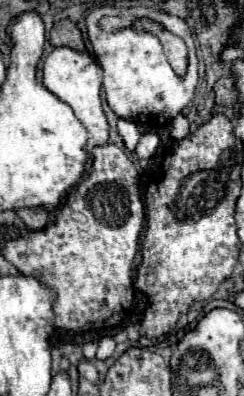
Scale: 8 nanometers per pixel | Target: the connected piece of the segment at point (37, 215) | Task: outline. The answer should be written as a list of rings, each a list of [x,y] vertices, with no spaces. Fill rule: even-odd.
[[[20,208],[16,210],[16,214],[22,218],[22,222],[28,228],[34,228],[34,230],[40,230],[40,226],[46,226],[50,216],[44,208]]]

